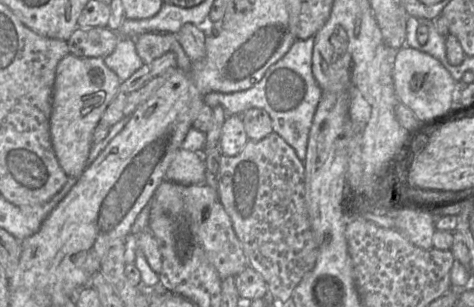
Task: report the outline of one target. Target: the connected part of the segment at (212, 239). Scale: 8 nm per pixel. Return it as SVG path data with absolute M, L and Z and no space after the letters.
M164 180L157 187L149 206L150 221L162 215L187 215L198 243L221 280L230 276L236 277L246 268L247 259L231 220L218 199L217 191L207 184L181 185Z

